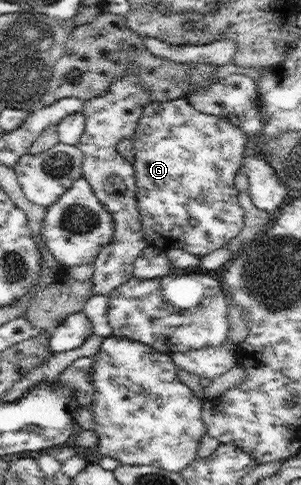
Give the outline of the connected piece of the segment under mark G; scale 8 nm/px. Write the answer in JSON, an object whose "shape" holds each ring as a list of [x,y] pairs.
{"shape":[[[179,97],[145,105],[132,140],[136,198],[149,247],[162,251],[181,248],[202,257],[231,244],[245,224],[244,211],[239,204],[240,191],[234,184],[246,152],[247,136],[243,130],[226,118],[199,112],[185,97]]]}

